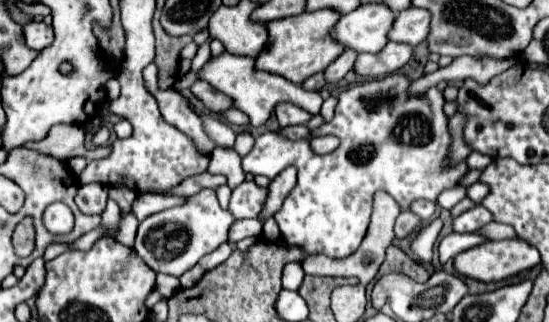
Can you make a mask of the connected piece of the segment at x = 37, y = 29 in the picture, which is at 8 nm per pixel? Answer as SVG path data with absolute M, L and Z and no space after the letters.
M27 22L23 26L25 44L33 50L43 50L53 42L53 30L45 22Z

